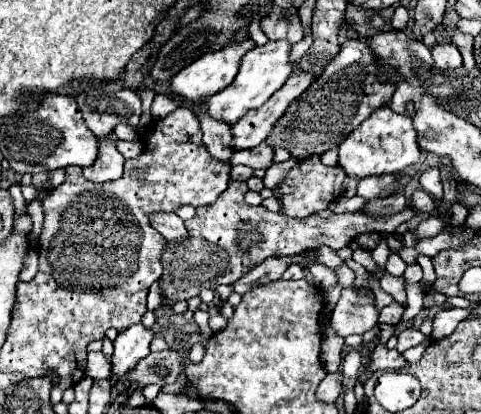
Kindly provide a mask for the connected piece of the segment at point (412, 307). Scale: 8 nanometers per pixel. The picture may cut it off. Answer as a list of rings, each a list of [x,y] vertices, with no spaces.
[[[415,283],[405,286],[407,295],[407,306],[401,319],[402,323],[412,320],[423,309],[424,291],[421,283]]]

